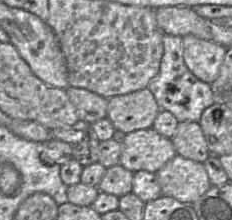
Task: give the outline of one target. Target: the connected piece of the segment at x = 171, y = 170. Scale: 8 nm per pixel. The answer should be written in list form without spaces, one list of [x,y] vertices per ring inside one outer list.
[[[176,154],[157,173],[162,195],[193,204],[212,186],[203,163]]]

